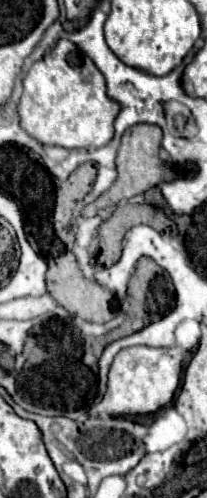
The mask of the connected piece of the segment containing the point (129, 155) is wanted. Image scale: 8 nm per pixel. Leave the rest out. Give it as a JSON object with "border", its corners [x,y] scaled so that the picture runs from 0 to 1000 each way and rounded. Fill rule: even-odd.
{"border":[[[705,247],[647,251],[647,259],[618,259],[589,271],[589,287],[580,287],[570,315],[560,315],[570,359],[551,363],[551,371],[512,388],[541,408],[570,408],[589,400],[628,400],[667,388],[696,388],[754,371],[802,367],[831,355],[831,343],[763,315],[773,283],[783,283],[783,259],[763,251],[705,251]]]}

